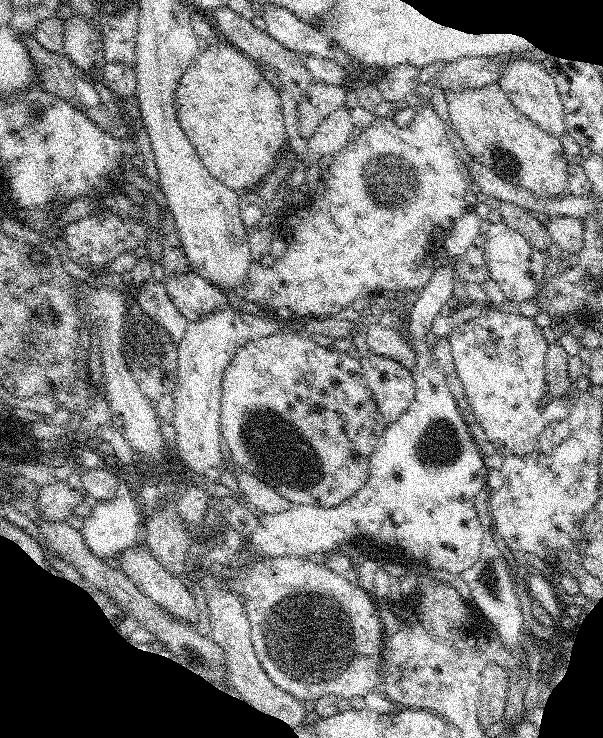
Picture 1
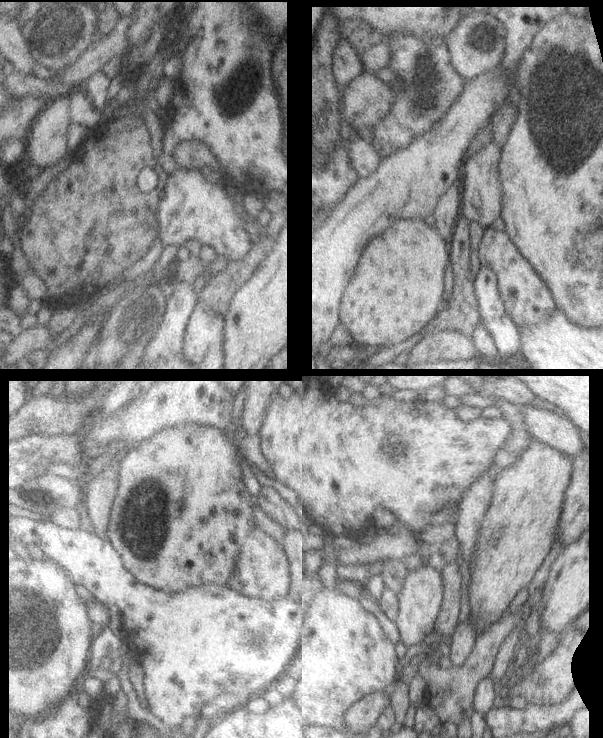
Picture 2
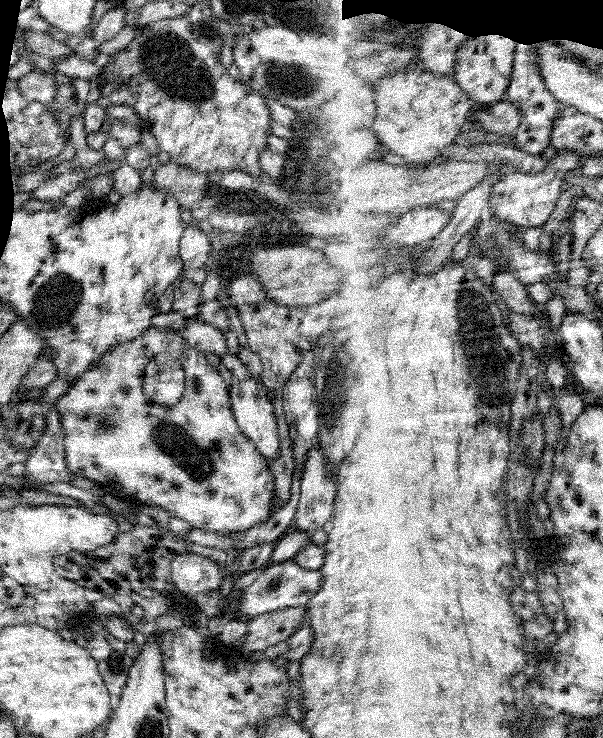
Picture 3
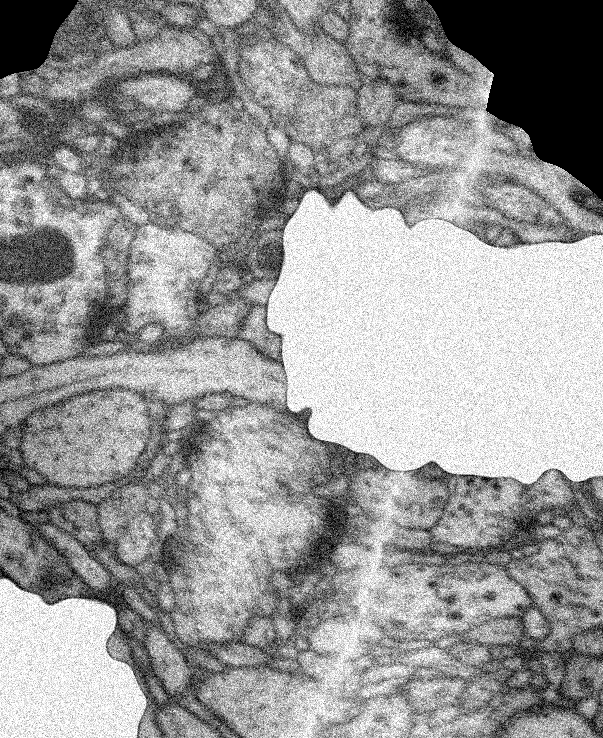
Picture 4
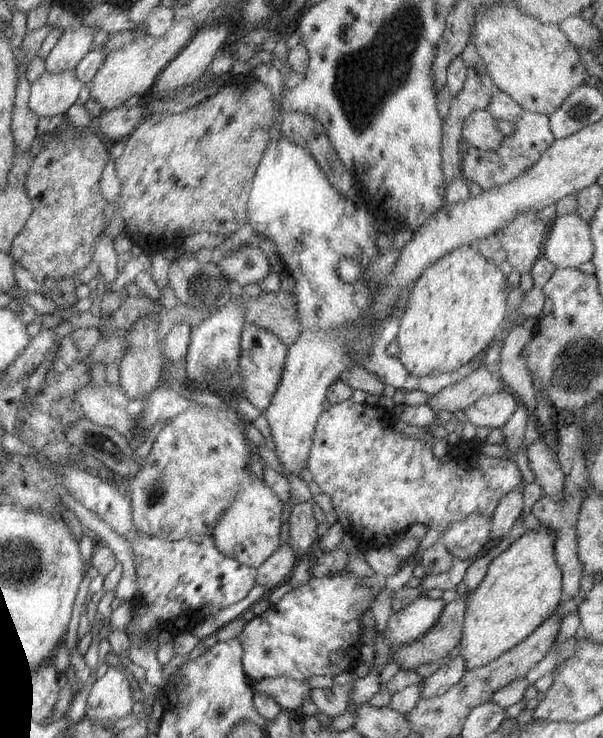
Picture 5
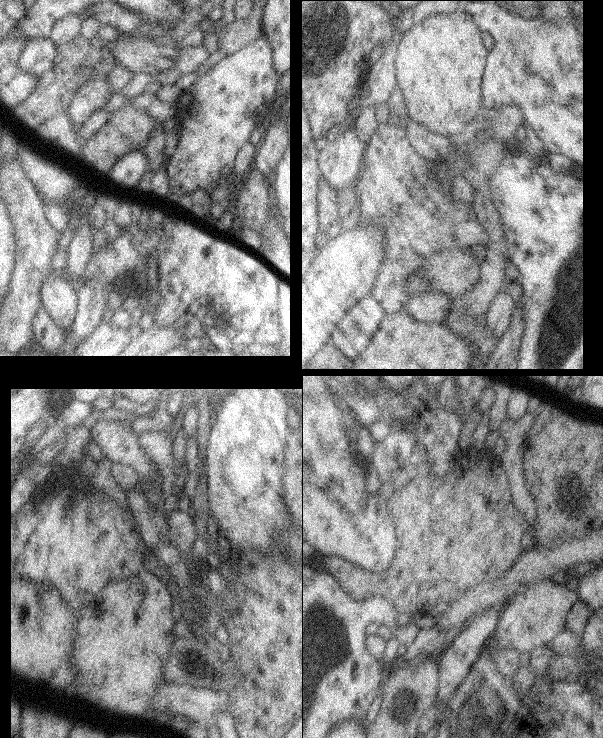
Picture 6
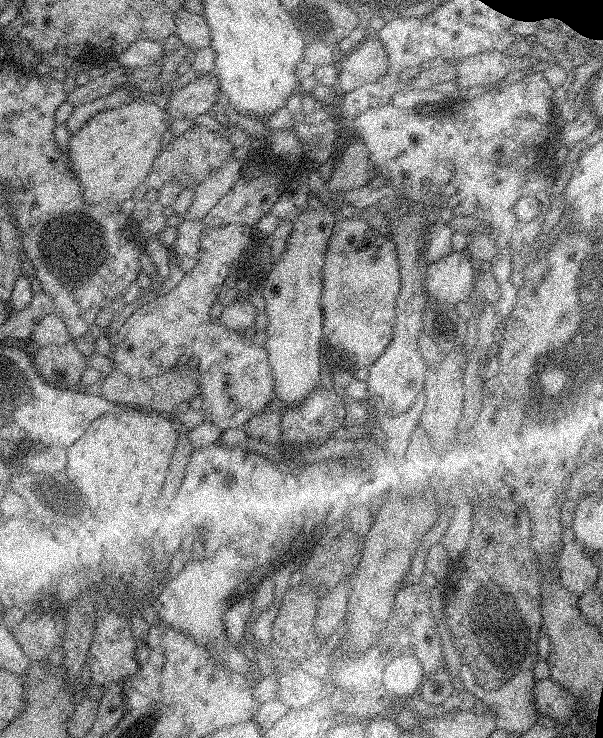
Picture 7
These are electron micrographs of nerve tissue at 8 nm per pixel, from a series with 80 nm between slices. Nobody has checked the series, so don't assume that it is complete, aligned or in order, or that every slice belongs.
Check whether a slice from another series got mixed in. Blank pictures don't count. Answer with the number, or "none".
3

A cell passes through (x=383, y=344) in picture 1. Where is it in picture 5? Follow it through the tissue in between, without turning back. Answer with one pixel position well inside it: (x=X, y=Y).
(x=278, y=567)

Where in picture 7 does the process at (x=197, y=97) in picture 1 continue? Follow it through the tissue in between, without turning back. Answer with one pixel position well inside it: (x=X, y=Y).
(x=121, y=462)

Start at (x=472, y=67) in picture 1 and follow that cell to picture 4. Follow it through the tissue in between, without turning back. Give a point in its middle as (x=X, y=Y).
(x=170, y=666)

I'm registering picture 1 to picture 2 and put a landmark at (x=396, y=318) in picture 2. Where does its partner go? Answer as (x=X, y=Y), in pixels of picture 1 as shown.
(x=261, y=136)

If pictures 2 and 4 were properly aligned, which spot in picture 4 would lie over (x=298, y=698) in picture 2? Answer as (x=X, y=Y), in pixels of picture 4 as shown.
(x=507, y=569)

